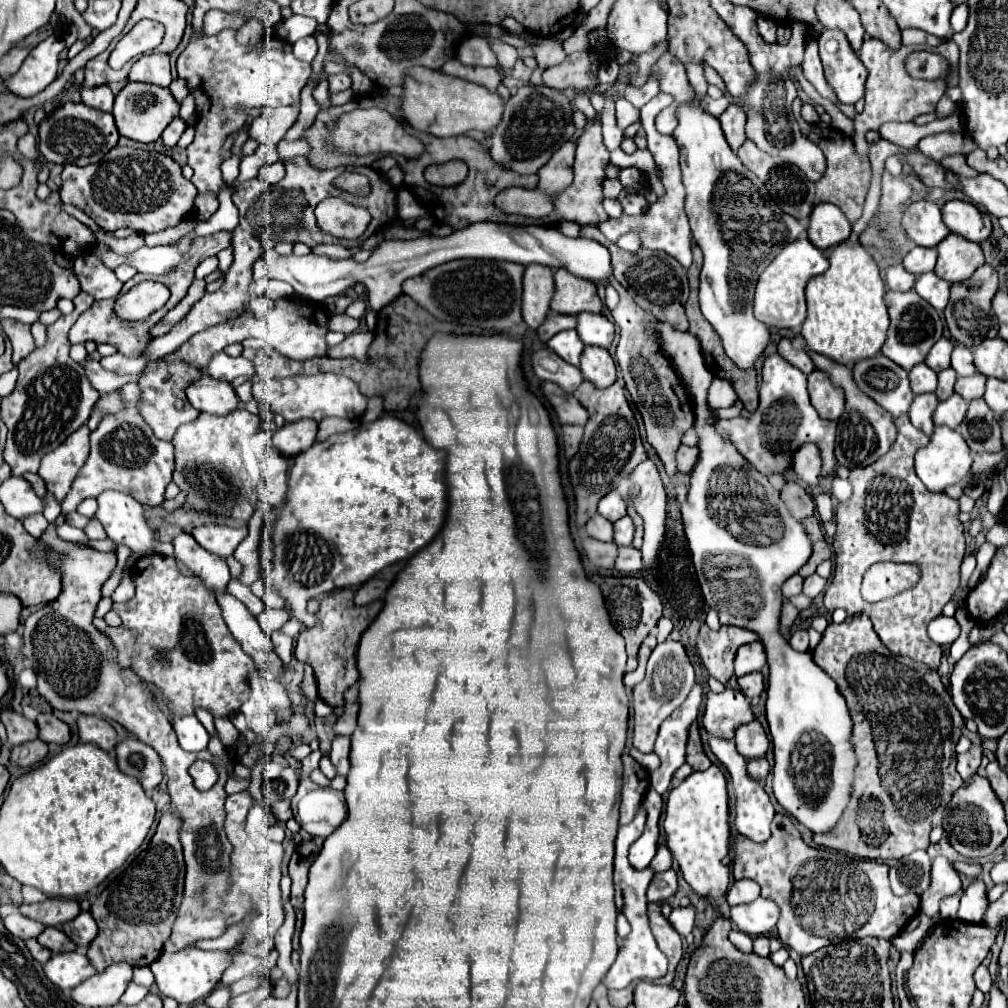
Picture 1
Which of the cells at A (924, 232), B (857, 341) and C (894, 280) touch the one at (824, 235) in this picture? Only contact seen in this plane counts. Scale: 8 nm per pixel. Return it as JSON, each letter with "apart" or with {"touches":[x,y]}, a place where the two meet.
{"A":"apart","B":{"touches":[843,240]},"C":"apart"}

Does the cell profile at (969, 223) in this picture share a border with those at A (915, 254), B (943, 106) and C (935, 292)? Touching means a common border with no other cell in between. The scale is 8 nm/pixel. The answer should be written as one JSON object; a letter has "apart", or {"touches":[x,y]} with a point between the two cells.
{"A":"apart","B":"apart","C":"apart"}

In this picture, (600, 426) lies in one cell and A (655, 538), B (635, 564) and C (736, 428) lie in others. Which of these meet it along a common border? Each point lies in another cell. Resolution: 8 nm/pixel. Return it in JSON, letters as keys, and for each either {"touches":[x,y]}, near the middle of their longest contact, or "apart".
{"A":{"touches":[636,467]},"B":"apart","C":"apart"}

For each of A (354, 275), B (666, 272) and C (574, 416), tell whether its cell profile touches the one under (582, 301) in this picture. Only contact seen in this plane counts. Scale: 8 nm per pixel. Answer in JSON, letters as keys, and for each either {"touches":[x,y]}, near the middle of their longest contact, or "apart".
{"A":{"touches":[575,274]},"B":"apart","C":"apart"}

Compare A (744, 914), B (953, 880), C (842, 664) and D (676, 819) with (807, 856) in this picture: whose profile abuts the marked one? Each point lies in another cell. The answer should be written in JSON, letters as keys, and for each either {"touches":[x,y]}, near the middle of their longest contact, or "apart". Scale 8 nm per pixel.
{"A":{"touches":[778,908]},"B":{"touches":[919,904]},"C":{"touches":[850,854]},"D":{"touches":[730,872]}}

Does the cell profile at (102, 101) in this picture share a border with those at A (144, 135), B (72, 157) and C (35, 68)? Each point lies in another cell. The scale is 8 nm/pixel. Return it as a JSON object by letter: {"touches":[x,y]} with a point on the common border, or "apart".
{"A":{"touches":[113,104]},"B":{"touches":[95,108]},"C":"apart"}

